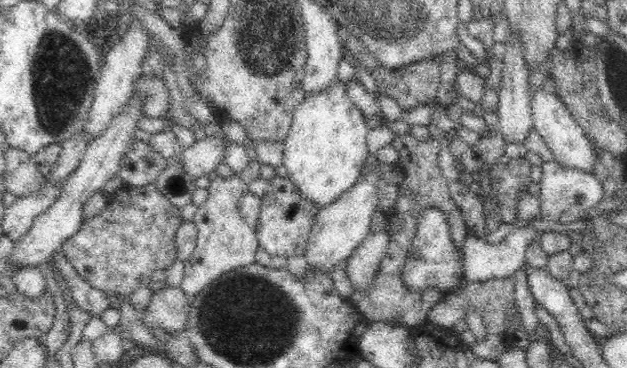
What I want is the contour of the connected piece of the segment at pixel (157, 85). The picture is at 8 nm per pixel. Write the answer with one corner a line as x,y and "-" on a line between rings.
139,76
133,81
133,94
139,100
142,116
157,118
169,109
169,90
163,78

